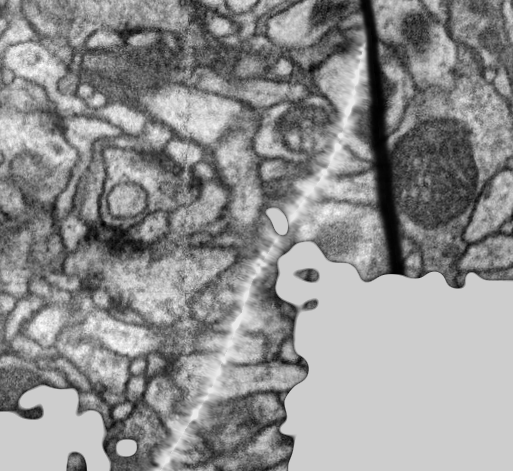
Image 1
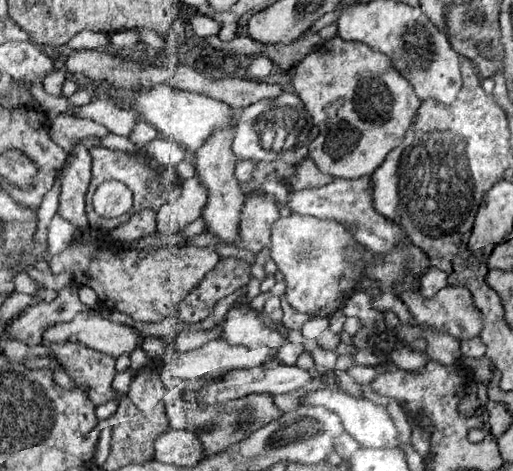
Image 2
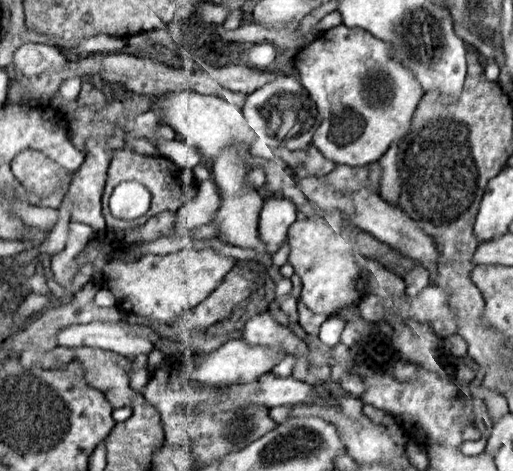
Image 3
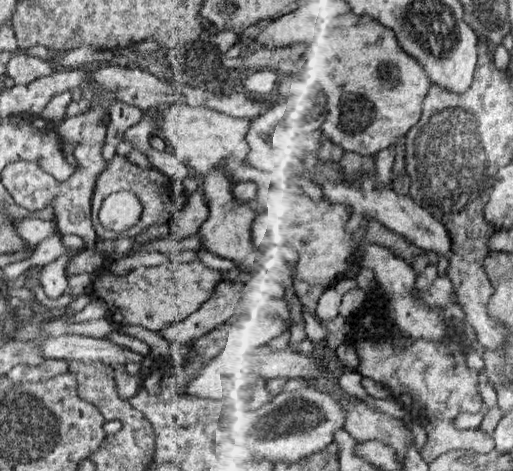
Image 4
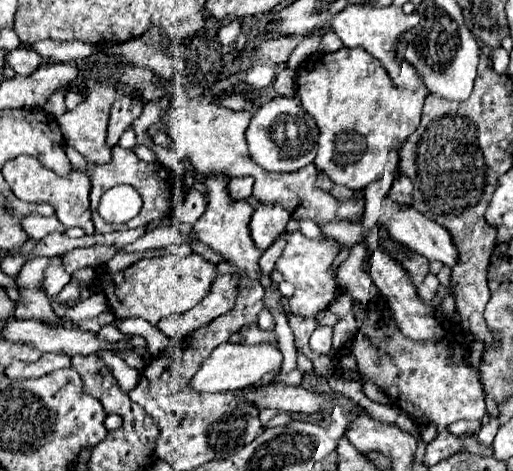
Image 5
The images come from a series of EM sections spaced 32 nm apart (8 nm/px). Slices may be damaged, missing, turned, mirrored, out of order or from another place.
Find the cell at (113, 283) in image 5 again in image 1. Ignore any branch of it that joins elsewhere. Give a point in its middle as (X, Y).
(159, 282)

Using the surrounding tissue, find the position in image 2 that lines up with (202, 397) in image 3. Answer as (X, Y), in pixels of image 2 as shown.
(207, 384)

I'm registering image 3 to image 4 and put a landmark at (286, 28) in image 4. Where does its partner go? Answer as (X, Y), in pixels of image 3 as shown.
(283, 1)

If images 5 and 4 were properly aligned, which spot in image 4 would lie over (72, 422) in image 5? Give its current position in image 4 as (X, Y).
(72, 427)

